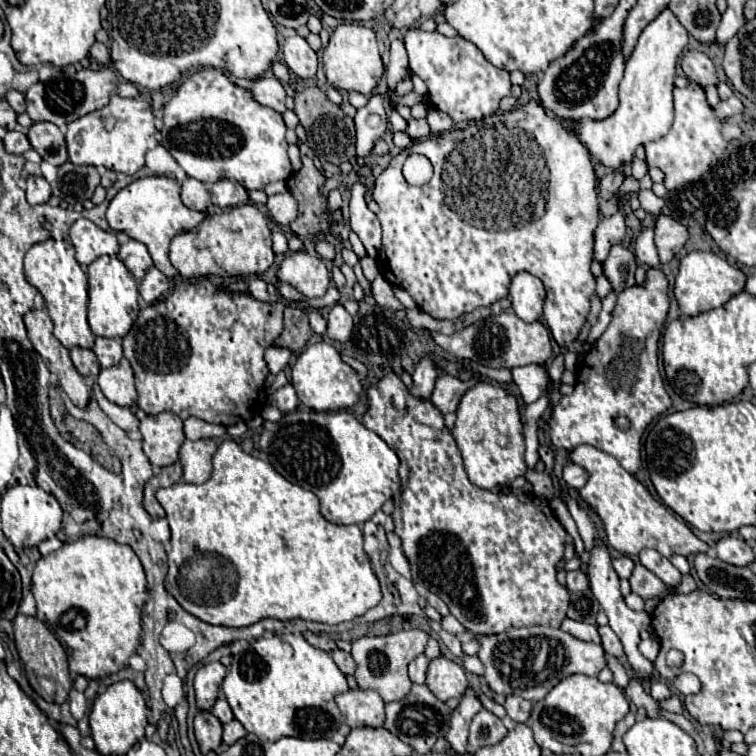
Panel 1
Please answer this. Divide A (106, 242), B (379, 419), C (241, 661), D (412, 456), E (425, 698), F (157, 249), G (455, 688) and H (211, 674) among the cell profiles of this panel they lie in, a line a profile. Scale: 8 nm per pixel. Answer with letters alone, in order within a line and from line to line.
A
B D
C
E
F
G
H

